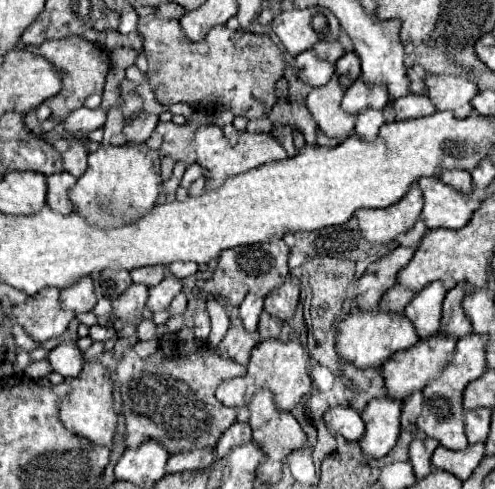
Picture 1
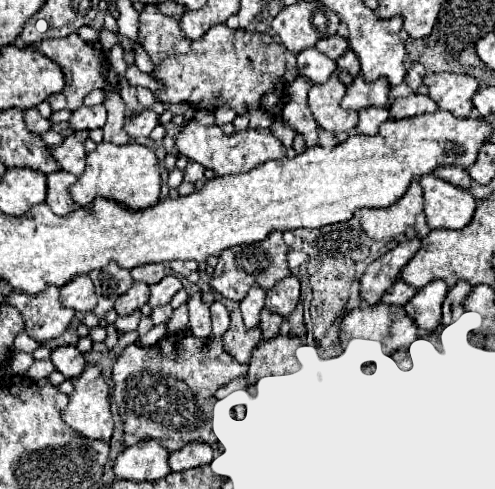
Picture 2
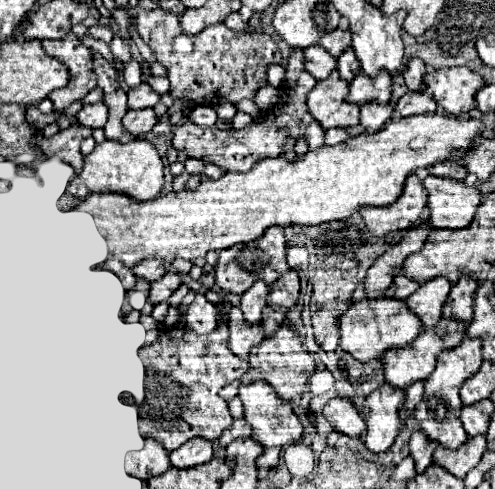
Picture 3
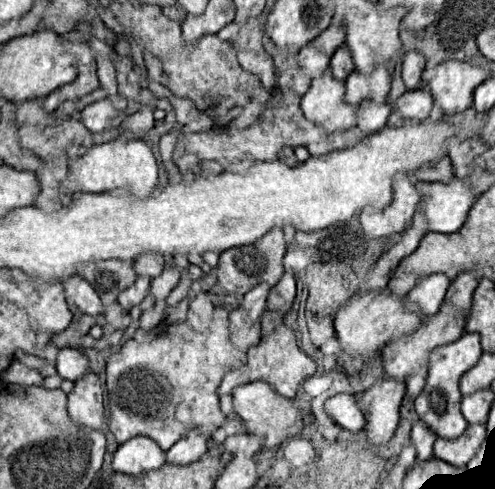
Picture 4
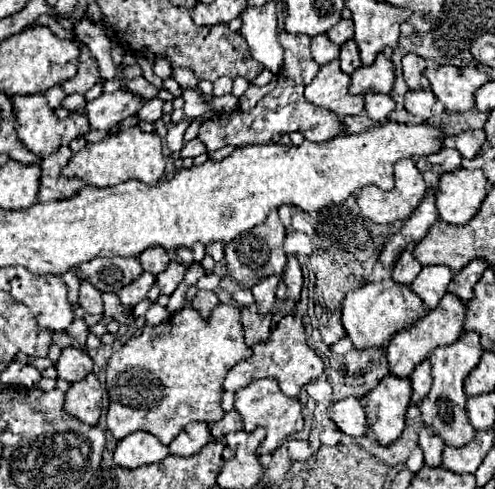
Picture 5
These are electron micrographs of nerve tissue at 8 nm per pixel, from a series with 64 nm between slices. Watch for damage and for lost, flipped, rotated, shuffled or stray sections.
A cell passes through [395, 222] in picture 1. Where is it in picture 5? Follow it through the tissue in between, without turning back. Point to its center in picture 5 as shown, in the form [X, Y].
[381, 207]

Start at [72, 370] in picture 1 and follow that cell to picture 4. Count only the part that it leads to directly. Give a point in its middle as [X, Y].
[72, 365]

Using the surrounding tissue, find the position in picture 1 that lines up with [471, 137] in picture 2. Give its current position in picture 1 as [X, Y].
[471, 137]

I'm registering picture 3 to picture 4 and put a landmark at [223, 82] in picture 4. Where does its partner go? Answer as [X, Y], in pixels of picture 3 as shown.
[227, 73]

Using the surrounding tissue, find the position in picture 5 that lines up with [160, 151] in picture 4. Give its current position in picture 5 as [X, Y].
[167, 144]

